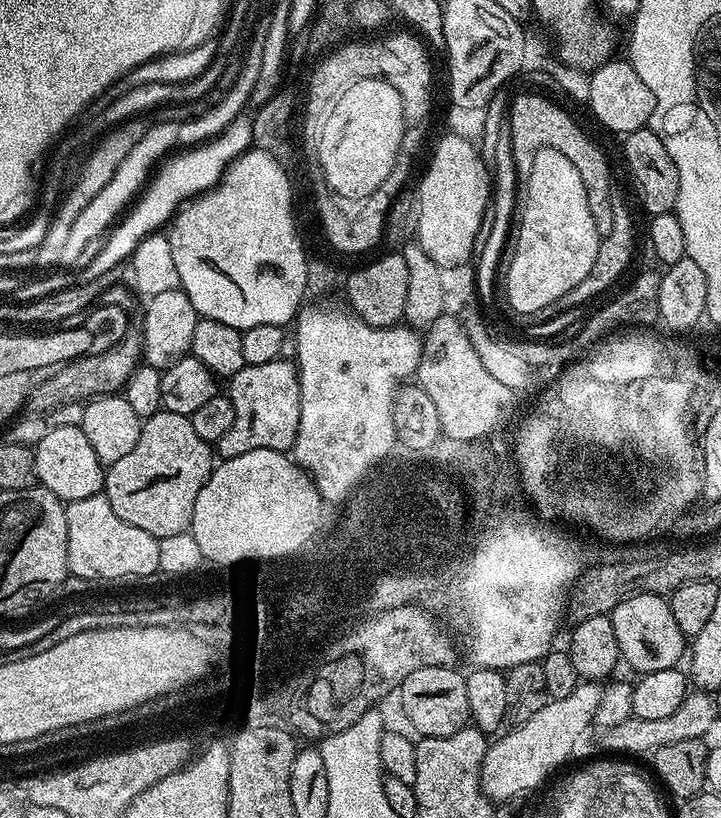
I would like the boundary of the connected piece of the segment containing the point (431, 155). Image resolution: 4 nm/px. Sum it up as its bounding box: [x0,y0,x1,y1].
[388,26,455,189]

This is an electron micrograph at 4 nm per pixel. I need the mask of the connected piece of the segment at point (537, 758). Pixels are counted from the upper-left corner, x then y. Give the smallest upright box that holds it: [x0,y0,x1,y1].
[480,682,604,802]

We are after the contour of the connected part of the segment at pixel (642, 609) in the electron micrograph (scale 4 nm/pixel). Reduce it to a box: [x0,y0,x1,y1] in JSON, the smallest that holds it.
[610,593,686,674]

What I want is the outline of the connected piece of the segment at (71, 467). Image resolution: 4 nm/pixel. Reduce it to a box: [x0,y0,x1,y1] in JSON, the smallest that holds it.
[34,423,105,502]

